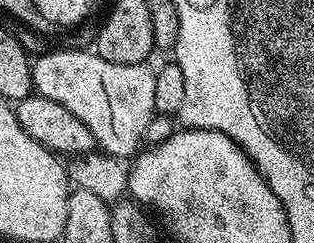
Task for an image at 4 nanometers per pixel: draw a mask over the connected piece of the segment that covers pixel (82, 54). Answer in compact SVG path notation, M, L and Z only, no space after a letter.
M92 49L45 51L43 55L35 56L32 64L35 94L58 101L58 105L70 109L70 113L74 113L74 117L78 117L78 121L82 121L82 125L94 133L97 148L113 157L137 154L147 126L156 115L155 76L155 70L148 63L114 65L114 61L102 61L102 57L98 57Z

